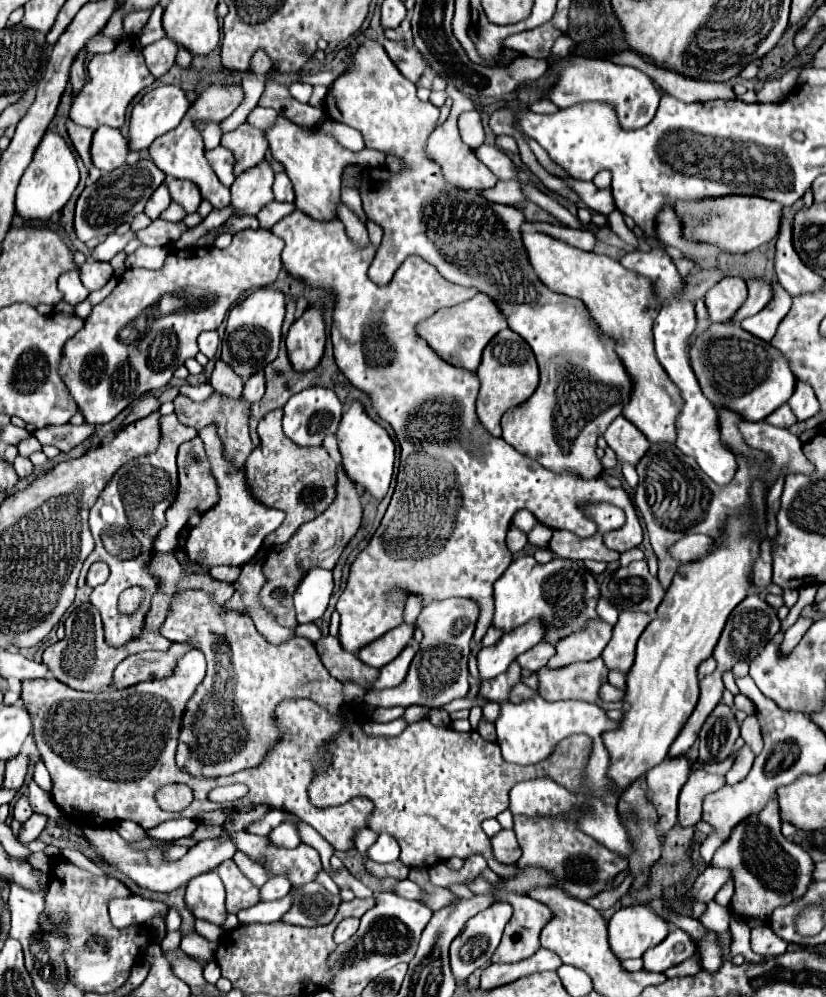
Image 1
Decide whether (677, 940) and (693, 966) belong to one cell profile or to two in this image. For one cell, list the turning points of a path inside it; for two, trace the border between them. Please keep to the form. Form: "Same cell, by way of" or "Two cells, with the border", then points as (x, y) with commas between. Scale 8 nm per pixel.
Two cells, with the border (665, 973), (669, 968), (675, 967), (677, 966), (677, 964), (681, 964), (681, 962), (691, 959), (691, 956), (696, 955)

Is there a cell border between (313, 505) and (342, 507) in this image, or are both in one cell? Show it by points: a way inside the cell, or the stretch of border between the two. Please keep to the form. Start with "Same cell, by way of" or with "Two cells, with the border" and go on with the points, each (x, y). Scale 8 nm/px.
Two cells, with the border (265, 548), (288, 542), (289, 538), (299, 529), (299, 526), (302, 526), (305, 522), (310, 522), (329, 508), (337, 495), (336, 469), (338, 464)

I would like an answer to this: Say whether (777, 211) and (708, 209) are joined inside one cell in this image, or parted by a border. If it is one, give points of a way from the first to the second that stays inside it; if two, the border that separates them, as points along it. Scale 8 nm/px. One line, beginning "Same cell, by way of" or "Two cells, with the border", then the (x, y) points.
Same cell, by way of (743, 214)

